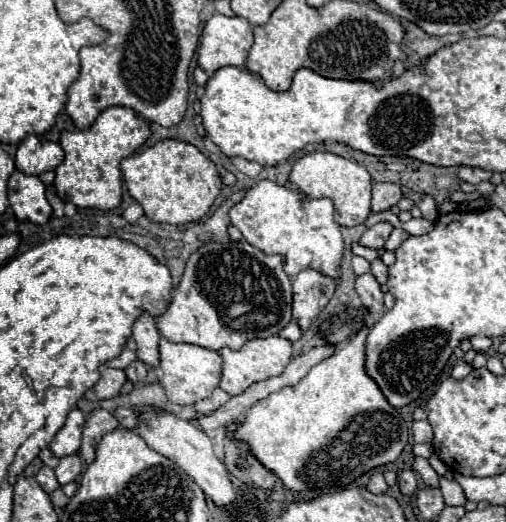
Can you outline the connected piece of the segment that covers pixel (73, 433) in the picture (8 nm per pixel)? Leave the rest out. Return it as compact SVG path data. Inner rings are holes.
M73 408L67 416L67 422L65 426L57 432L55 440L51 442L51 452L57 456L57 458L63 458L63 456L71 456L71 454L77 454L79 448L81 448L81 432L83 432L83 424L85 424L85 416L79 408Z

